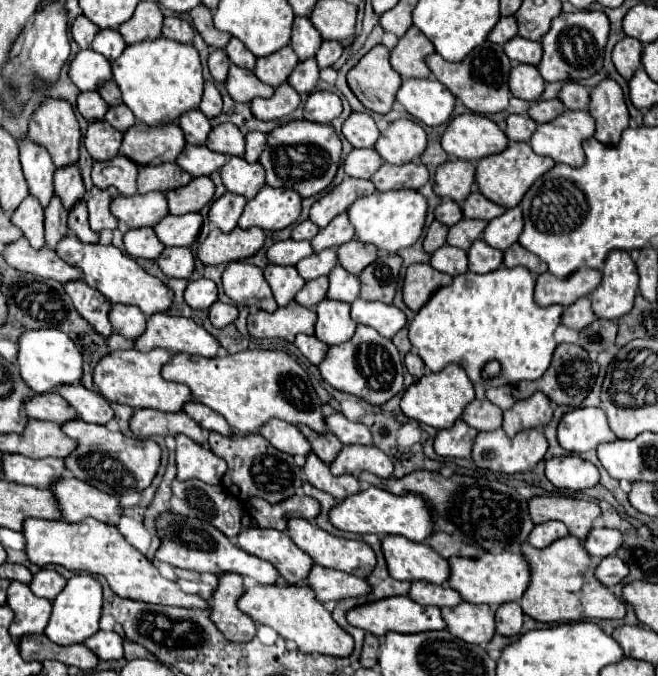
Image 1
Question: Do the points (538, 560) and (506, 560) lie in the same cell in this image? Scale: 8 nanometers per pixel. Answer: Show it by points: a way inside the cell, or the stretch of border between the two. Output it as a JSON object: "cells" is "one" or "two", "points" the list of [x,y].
{"cells":"two","points":[[519,602],[523,593],[527,590],[530,581],[530,567],[528,561],[521,555],[521,547]]}

